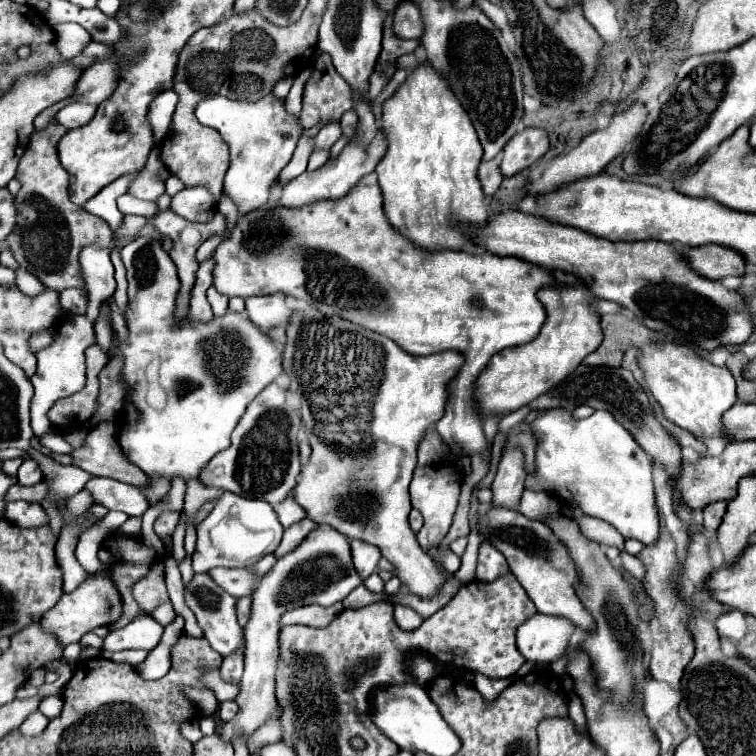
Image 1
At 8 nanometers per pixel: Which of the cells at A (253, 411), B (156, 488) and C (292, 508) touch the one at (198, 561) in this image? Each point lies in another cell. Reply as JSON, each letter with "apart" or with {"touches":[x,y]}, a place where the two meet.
{"A":{"touches":[245,496]},"B":"apart","C":{"touches":[277,518]}}

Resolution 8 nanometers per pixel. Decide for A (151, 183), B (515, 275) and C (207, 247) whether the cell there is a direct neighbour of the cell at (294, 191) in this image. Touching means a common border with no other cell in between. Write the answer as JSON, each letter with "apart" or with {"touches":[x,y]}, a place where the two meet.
{"A":"apart","B":{"touches":[315,200]},"C":"apart"}

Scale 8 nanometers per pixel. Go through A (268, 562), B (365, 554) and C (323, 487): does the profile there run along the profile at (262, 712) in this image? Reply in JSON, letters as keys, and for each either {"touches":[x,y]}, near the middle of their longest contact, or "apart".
{"A":{"touches":[272,568]},"B":{"touches":[356,570]},"C":{"touches":[335,530]}}

